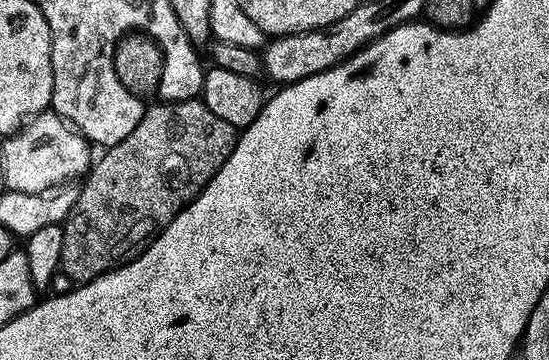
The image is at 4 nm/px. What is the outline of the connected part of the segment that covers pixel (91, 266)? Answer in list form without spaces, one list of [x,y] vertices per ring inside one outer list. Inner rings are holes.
[[[198,97],[187,98],[183,102],[159,100],[148,105],[137,128],[133,128],[125,140],[106,147],[82,179],[77,200],[61,224],[65,236],[61,248],[62,273],[75,284],[91,282],[145,253],[150,242],[206,188],[209,180],[222,168],[233,152],[236,137],[237,127],[209,112]]]

